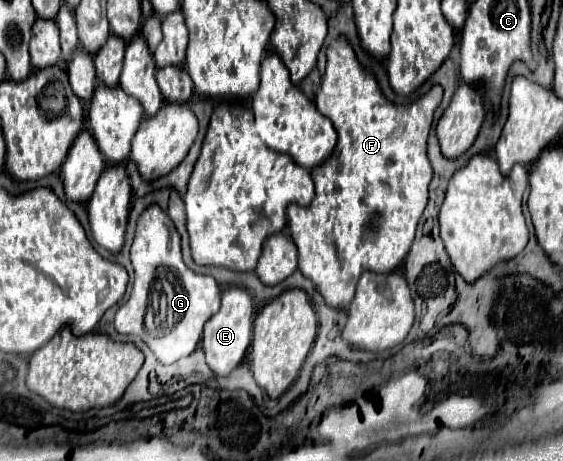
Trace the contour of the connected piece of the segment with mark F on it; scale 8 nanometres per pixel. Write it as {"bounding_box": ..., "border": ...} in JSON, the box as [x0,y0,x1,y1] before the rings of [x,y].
{"bounding_box":[288,38,442,308],"border":[[[344,38],[332,42],[326,56],[326,72],[314,102],[320,114],[332,120],[338,132],[338,144],[330,160],[324,166],[316,166],[316,170],[312,170],[316,196],[310,206],[294,204],[288,208],[288,228],[292,240],[298,246],[300,272],[314,282],[316,290],[324,296],[328,306],[346,308],[354,298],[356,282],[364,270],[396,270],[414,242],[418,220],[428,204],[432,168],[426,156],[426,140],[434,110],[442,102],[442,88],[432,86],[432,90],[420,100],[408,106],[394,106],[382,96],[376,78],[360,66],[352,46]]]}

